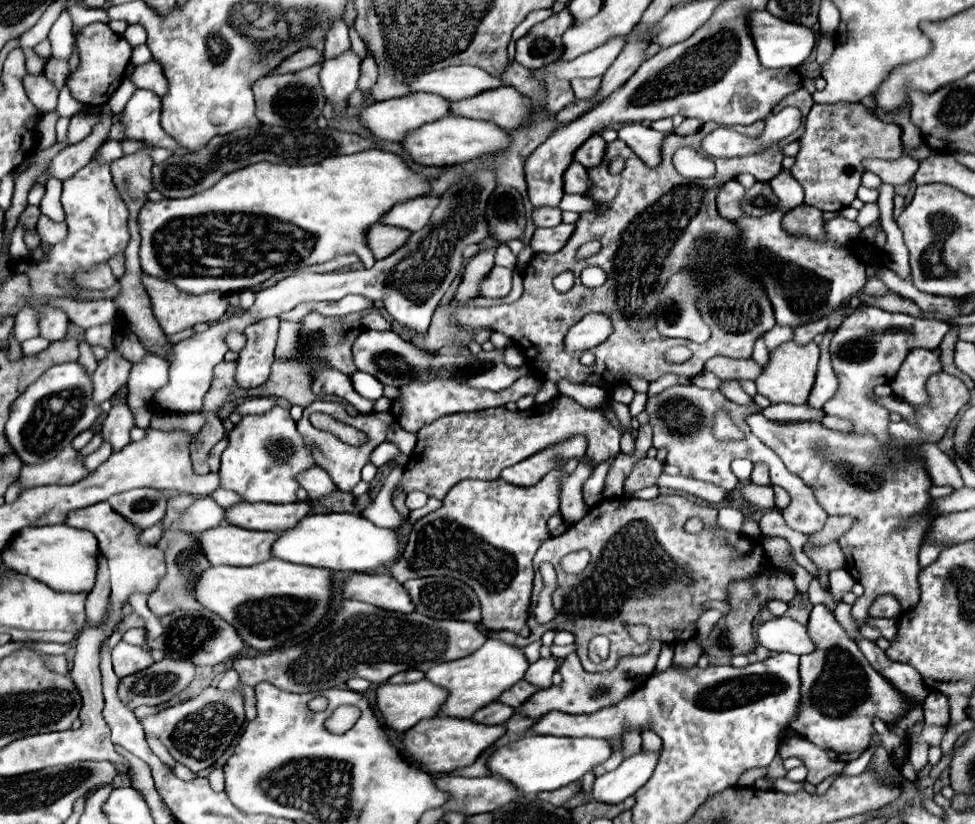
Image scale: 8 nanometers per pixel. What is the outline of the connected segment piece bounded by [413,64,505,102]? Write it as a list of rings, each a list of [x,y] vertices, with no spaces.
[[[461,64],[461,66],[449,66],[437,72],[429,72],[425,76],[419,76],[413,82],[413,92],[425,90],[425,92],[437,92],[445,96],[447,100],[465,100],[471,96],[477,96],[485,90],[505,86],[501,78],[495,78],[487,74],[481,68]]]

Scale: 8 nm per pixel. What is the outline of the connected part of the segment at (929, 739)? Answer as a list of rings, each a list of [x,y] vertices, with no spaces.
[[[925,726],[921,738],[923,738],[929,746],[937,746],[937,744],[941,744],[943,734],[945,734],[945,728],[929,728],[929,726]]]

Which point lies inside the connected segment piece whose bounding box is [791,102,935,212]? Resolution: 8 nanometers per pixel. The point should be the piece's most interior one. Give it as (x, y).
(839, 136)

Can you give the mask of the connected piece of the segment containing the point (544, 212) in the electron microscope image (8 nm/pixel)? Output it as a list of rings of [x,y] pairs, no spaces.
[[[537,208],[533,212],[533,222],[537,226],[557,226],[561,222],[561,210],[559,208]]]

